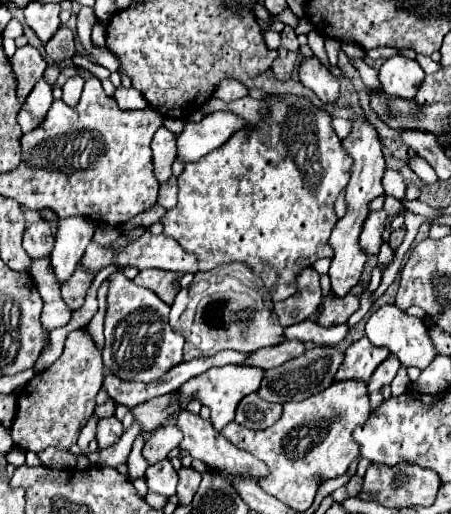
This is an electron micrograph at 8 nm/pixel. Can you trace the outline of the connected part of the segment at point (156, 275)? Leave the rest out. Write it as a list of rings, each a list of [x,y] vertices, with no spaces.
[[[141,270],[133,282],[137,286],[145,286],[153,290],[165,304],[173,304],[179,288],[179,280],[183,278],[181,272],[165,272],[165,270]]]

